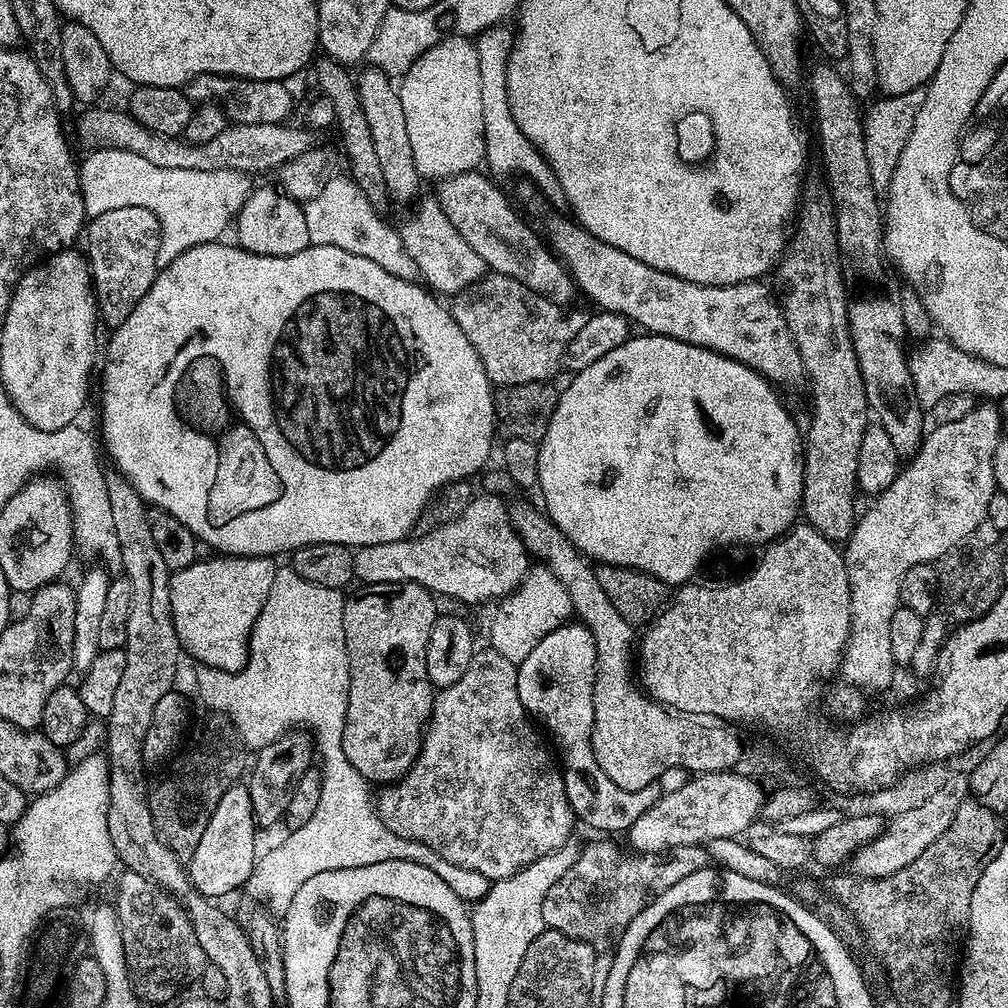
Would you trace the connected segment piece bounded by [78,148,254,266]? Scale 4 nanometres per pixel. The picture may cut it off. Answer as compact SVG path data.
M97 148L95 150L89 151L87 153L89 156L85 158L84 164L83 160L82 163L79 165L78 171L80 173L80 193L83 194L85 199L84 201L84 211L87 213L89 217L97 216L98 214L106 214L106 210L114 210L115 208L125 208L126 206L142 206L146 210L150 210L150 214L154 214L154 218L158 218L158 222L160 223L160 241L158 242L158 265L163 266L165 264L169 264L170 262L174 262L174 258L178 258L178 254L182 254L186 250L190 250L194 246L202 246L203 244L211 244L213 242L219 241L221 239L220 236L223 234L224 231L229 231L230 225L235 221L236 216L240 213L240 207L244 205L246 202L246 198L248 195L251 194L252 189L254 187L253 177L246 172L240 172L238 169L218 169L218 170L172 170L172 169L162 169L159 166L151 165L150 162L147 161L146 158L139 157L138 154L127 152L126 150L118 149L118 148Z

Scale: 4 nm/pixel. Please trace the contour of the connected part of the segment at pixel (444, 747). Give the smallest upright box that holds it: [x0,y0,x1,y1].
[374,650,574,882]

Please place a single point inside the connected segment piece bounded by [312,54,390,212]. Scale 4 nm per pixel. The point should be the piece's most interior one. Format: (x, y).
(334, 79)

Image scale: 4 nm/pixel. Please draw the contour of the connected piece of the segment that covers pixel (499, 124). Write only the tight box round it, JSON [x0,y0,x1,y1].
[482,64,565,204]

